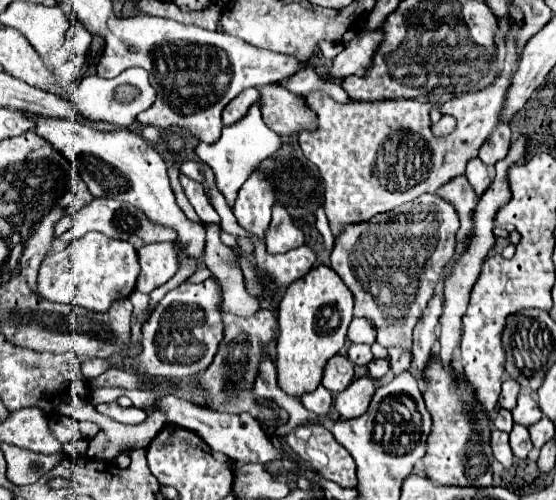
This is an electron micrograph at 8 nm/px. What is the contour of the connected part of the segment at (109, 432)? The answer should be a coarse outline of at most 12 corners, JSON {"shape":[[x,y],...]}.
{"shape":[[160,410],[124,426],[98,414],[102,430],[88,456],[114,460],[128,446],[148,446],[167,425]]}

